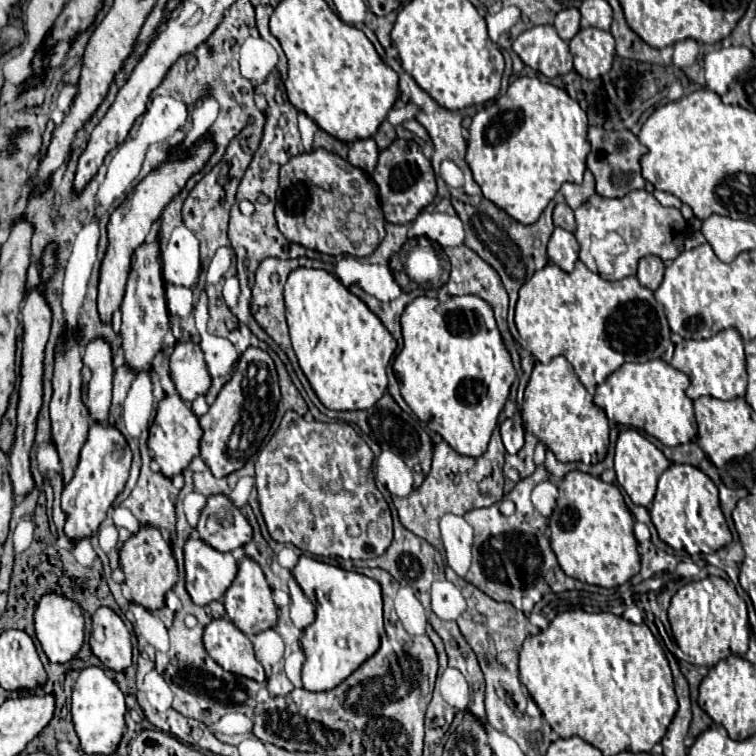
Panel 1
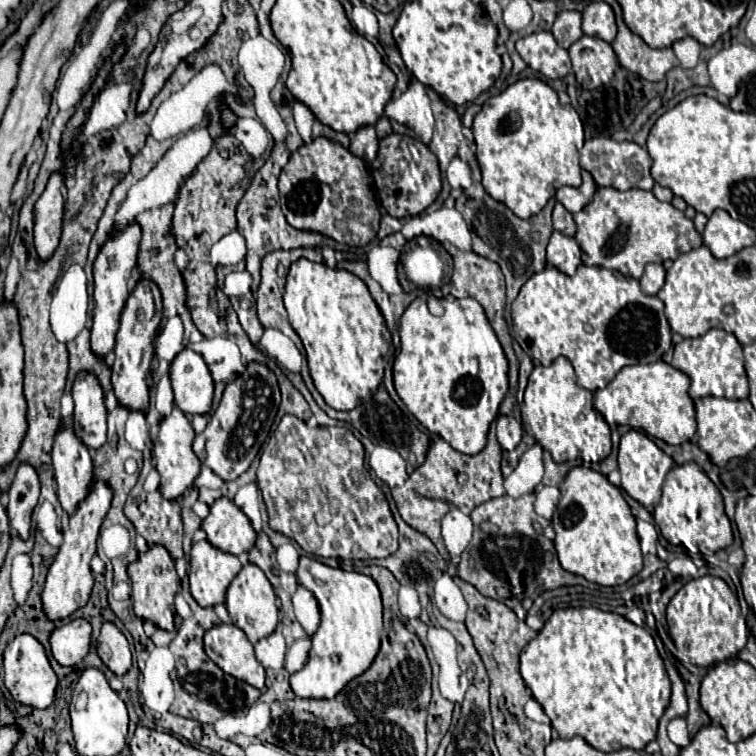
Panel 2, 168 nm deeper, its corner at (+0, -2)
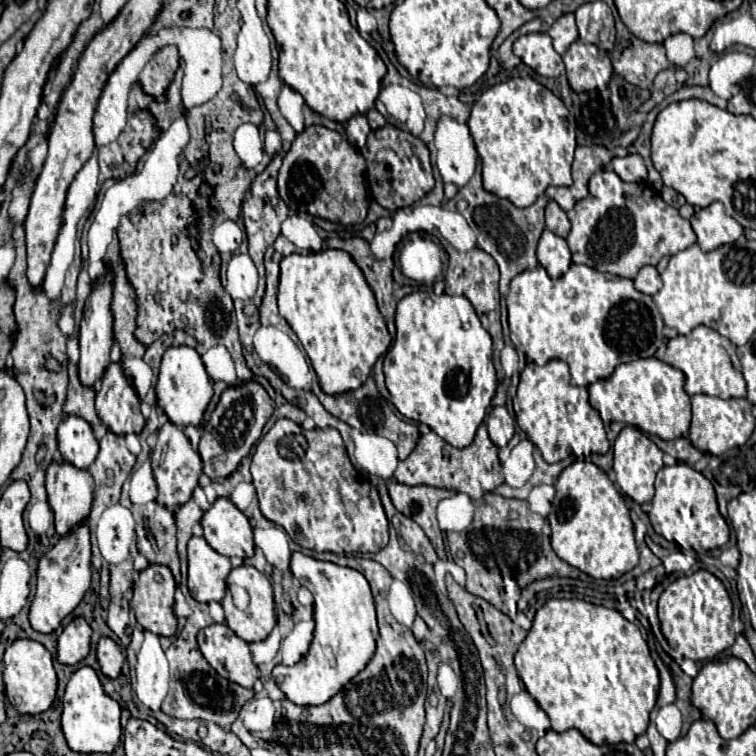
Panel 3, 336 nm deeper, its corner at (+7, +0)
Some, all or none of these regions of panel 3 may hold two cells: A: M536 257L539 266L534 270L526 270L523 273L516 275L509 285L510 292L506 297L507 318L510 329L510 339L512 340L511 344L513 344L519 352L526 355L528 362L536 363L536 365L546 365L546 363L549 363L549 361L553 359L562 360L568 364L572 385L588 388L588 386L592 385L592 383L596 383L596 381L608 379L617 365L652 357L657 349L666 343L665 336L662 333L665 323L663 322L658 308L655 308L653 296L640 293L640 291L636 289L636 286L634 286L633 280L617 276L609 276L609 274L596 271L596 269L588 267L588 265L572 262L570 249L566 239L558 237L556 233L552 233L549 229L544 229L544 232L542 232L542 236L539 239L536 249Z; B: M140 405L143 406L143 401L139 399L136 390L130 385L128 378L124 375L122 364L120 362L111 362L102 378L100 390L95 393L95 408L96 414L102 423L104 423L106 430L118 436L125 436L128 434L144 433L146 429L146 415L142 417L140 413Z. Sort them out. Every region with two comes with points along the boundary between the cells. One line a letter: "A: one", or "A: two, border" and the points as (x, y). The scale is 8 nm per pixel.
A: two, border (573, 262), (565, 272), (556, 278), (551, 278), (539, 266)
B: one

